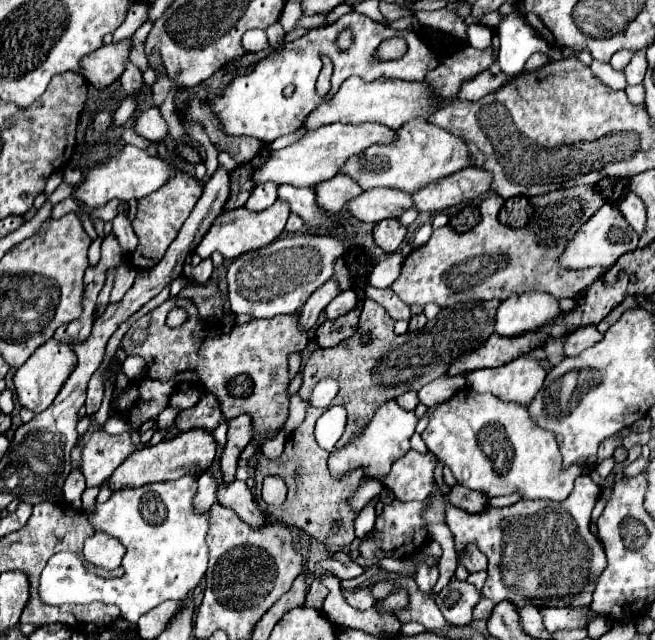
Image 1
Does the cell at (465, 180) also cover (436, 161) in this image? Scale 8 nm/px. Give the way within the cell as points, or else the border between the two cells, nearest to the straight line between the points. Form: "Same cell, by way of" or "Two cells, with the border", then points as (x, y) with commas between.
Two cells, with the border (412, 195), (427, 184), (439, 180), (439, 178), (460, 172), (463, 168), (475, 166)

